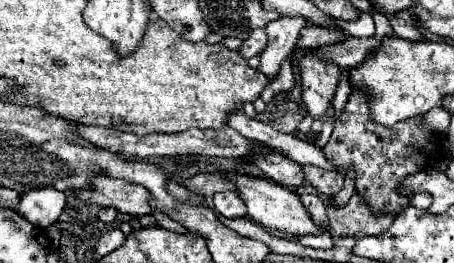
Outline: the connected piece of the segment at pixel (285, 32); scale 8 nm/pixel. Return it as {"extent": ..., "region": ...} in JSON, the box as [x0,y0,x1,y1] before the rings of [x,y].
{"extent":[257,18,307,80],"region":[[[279,18],[279,20],[267,24],[265,26],[267,46],[261,52],[261,62],[259,62],[257,70],[273,80],[281,68],[281,62],[291,56],[299,30],[305,26],[307,26],[307,22],[299,20],[299,18]]]}

